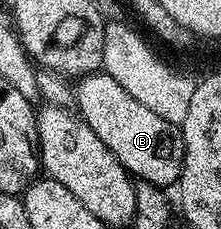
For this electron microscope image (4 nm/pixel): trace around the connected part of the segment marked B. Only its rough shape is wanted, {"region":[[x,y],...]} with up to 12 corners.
{"region":[[103,72],[75,83],[79,117],[133,179],[175,187],[184,136]]}

